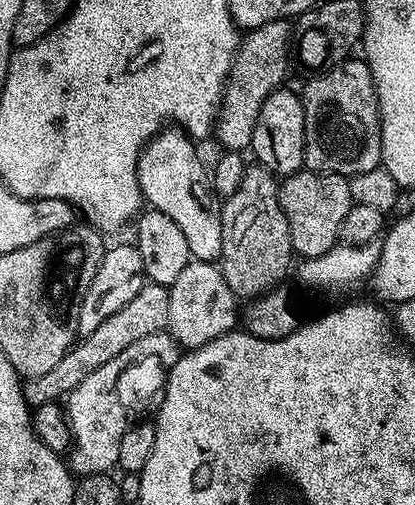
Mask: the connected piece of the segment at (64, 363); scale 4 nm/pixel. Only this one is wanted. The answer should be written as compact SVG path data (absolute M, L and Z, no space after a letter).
M149 283L140 287L140 292L116 315L108 315L92 335L75 340L73 347L56 363L56 367L51 367L47 373L39 377L25 378L22 386L22 393L26 396L26 404L37 407L49 401L61 402L63 398L71 393L92 371L97 371L103 363L109 363L124 351L124 347L129 347L131 343L137 343L139 339L144 339L144 335L156 335L163 332L168 326L168 295L169 288L164 285L151 285Z

